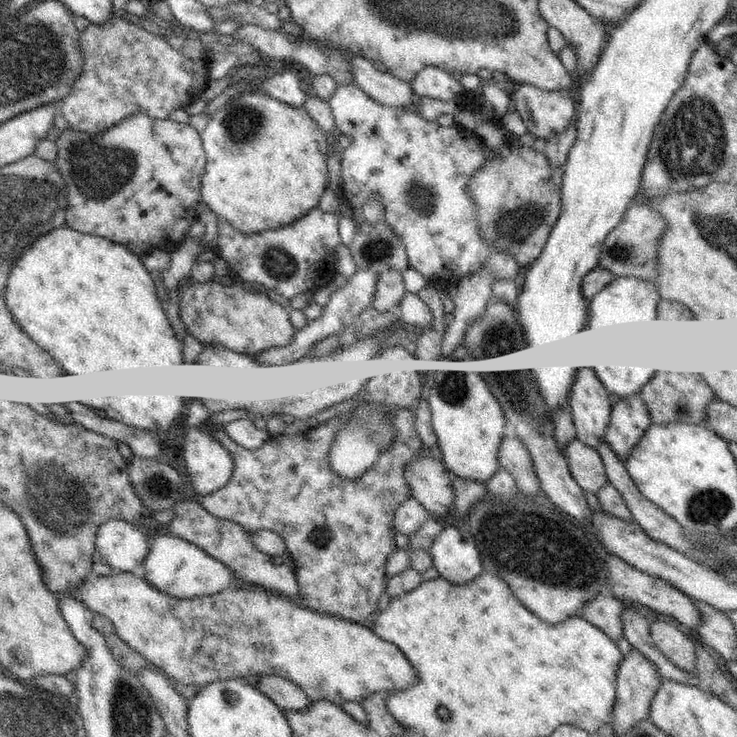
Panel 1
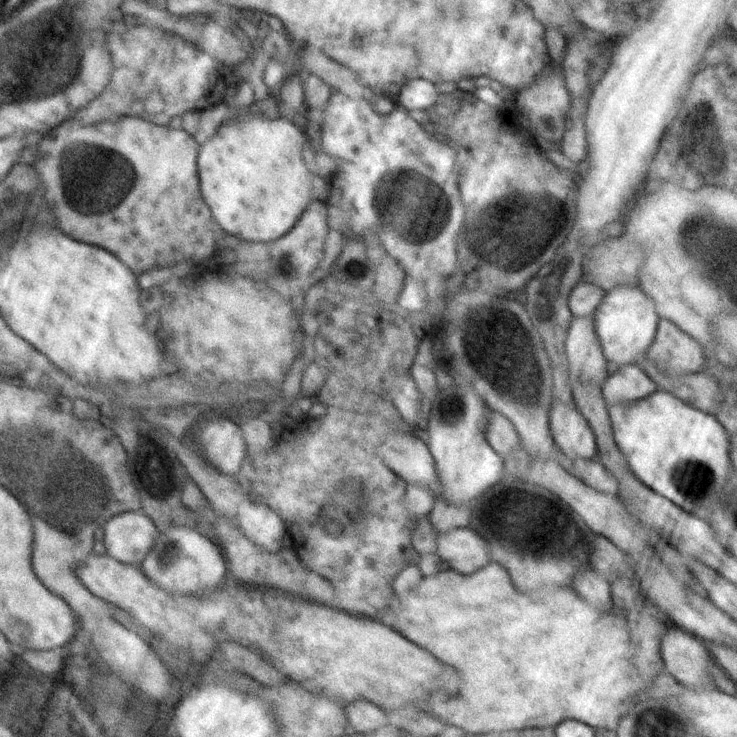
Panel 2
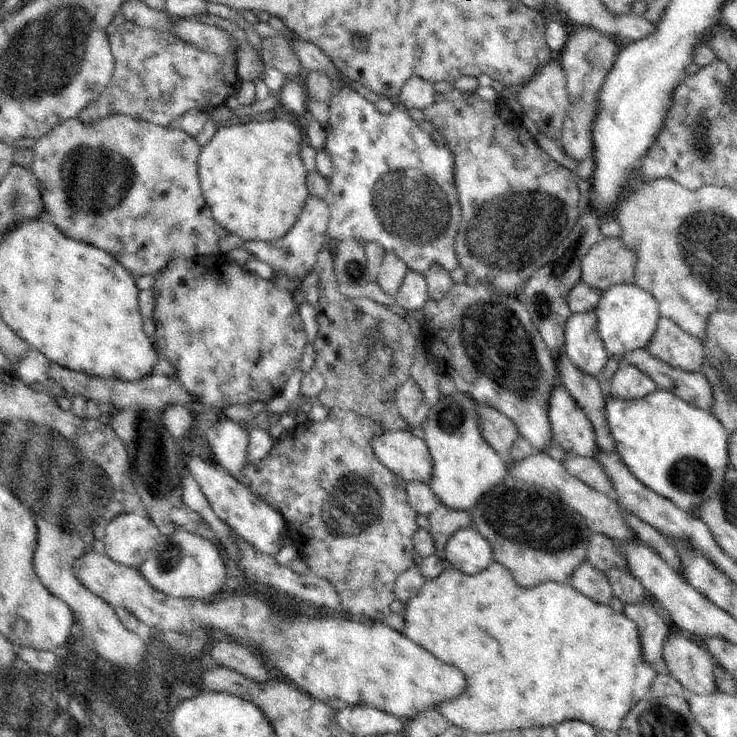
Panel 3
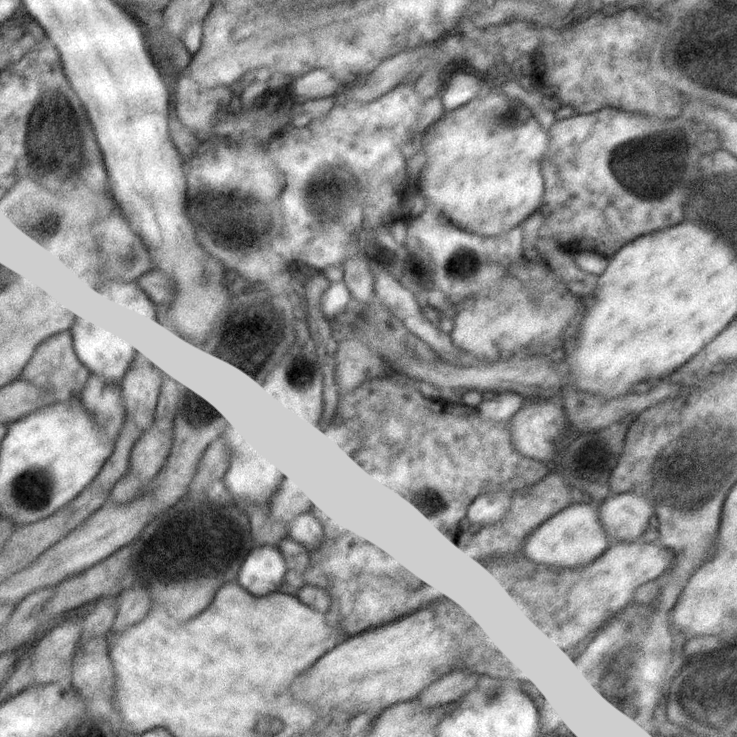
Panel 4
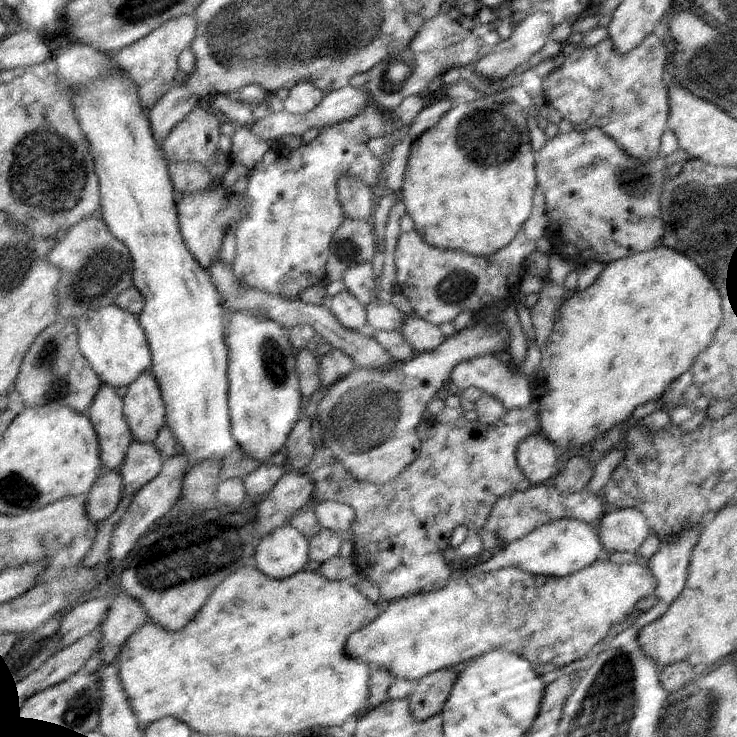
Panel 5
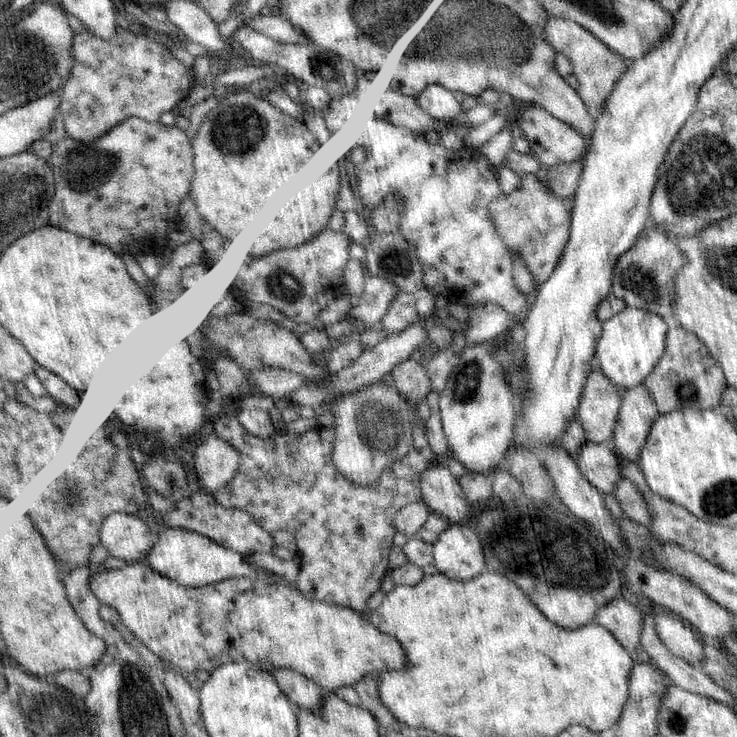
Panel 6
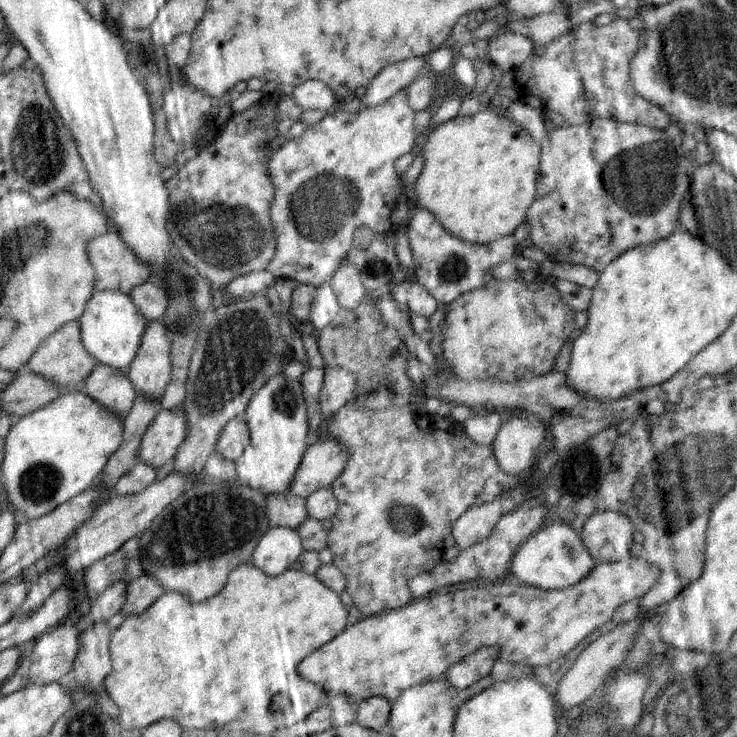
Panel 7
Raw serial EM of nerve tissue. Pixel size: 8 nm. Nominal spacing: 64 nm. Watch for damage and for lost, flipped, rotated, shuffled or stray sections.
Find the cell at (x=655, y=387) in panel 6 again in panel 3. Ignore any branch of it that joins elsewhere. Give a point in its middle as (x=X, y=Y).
(x=672, y=345)

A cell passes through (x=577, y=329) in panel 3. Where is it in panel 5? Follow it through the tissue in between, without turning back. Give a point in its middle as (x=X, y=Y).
(x=143, y=409)

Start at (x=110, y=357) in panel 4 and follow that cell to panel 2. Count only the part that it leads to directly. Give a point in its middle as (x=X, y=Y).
(x=627, y=321)

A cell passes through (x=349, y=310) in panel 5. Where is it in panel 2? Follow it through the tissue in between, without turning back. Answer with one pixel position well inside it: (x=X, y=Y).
(x=390, y=277)

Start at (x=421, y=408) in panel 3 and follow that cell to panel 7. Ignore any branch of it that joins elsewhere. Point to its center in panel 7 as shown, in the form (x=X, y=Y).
(x=335, y=391)

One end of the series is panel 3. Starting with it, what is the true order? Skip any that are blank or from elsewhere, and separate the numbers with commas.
3, 2, 7, 4, 1, 6, 5

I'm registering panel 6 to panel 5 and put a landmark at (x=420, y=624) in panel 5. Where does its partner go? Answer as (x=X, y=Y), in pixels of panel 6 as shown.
(x=321, y=628)

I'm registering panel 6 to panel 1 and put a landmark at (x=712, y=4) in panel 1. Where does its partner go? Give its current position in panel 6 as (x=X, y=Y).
(x=729, y=34)

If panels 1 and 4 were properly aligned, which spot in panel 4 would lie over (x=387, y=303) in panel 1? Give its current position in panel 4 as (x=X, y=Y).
(x=360, y=297)

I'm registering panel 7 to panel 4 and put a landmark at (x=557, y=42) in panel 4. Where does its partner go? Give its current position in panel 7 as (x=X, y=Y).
(x=547, y=54)

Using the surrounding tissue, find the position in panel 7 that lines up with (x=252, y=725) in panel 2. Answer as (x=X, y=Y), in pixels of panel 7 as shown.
(x=484, y=725)

